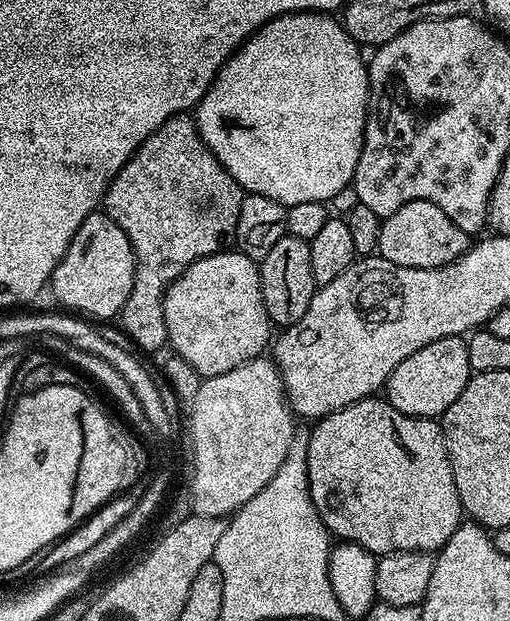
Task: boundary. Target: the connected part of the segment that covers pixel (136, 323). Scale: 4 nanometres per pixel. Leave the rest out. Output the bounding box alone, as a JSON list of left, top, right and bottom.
[104,112,244,353]

